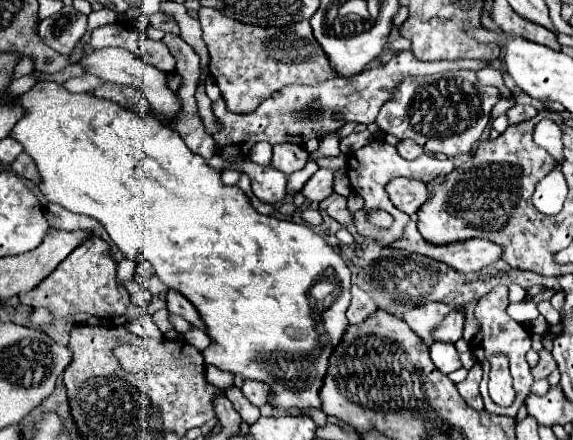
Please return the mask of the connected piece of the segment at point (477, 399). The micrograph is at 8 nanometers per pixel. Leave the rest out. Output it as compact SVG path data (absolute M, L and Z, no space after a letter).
M476 362L474 368L468 372L468 378L458 384L458 392L462 394L462 398L464 398L474 410L482 410L482 408L484 408L482 396L480 396L480 392L478 392L480 380L482 380L482 366Z

